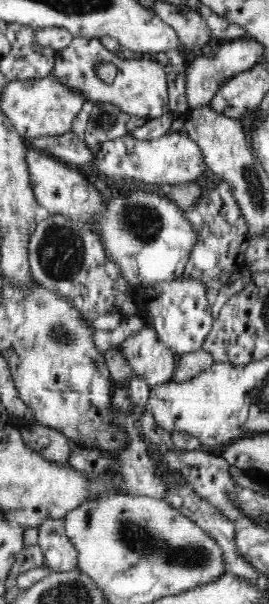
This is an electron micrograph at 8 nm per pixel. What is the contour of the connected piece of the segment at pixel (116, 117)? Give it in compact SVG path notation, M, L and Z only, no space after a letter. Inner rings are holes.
M108 103L90 107L90 119L83 139L93 153L99 153L102 143L126 137L135 127L146 123L146 119L134 118L124 114Z

